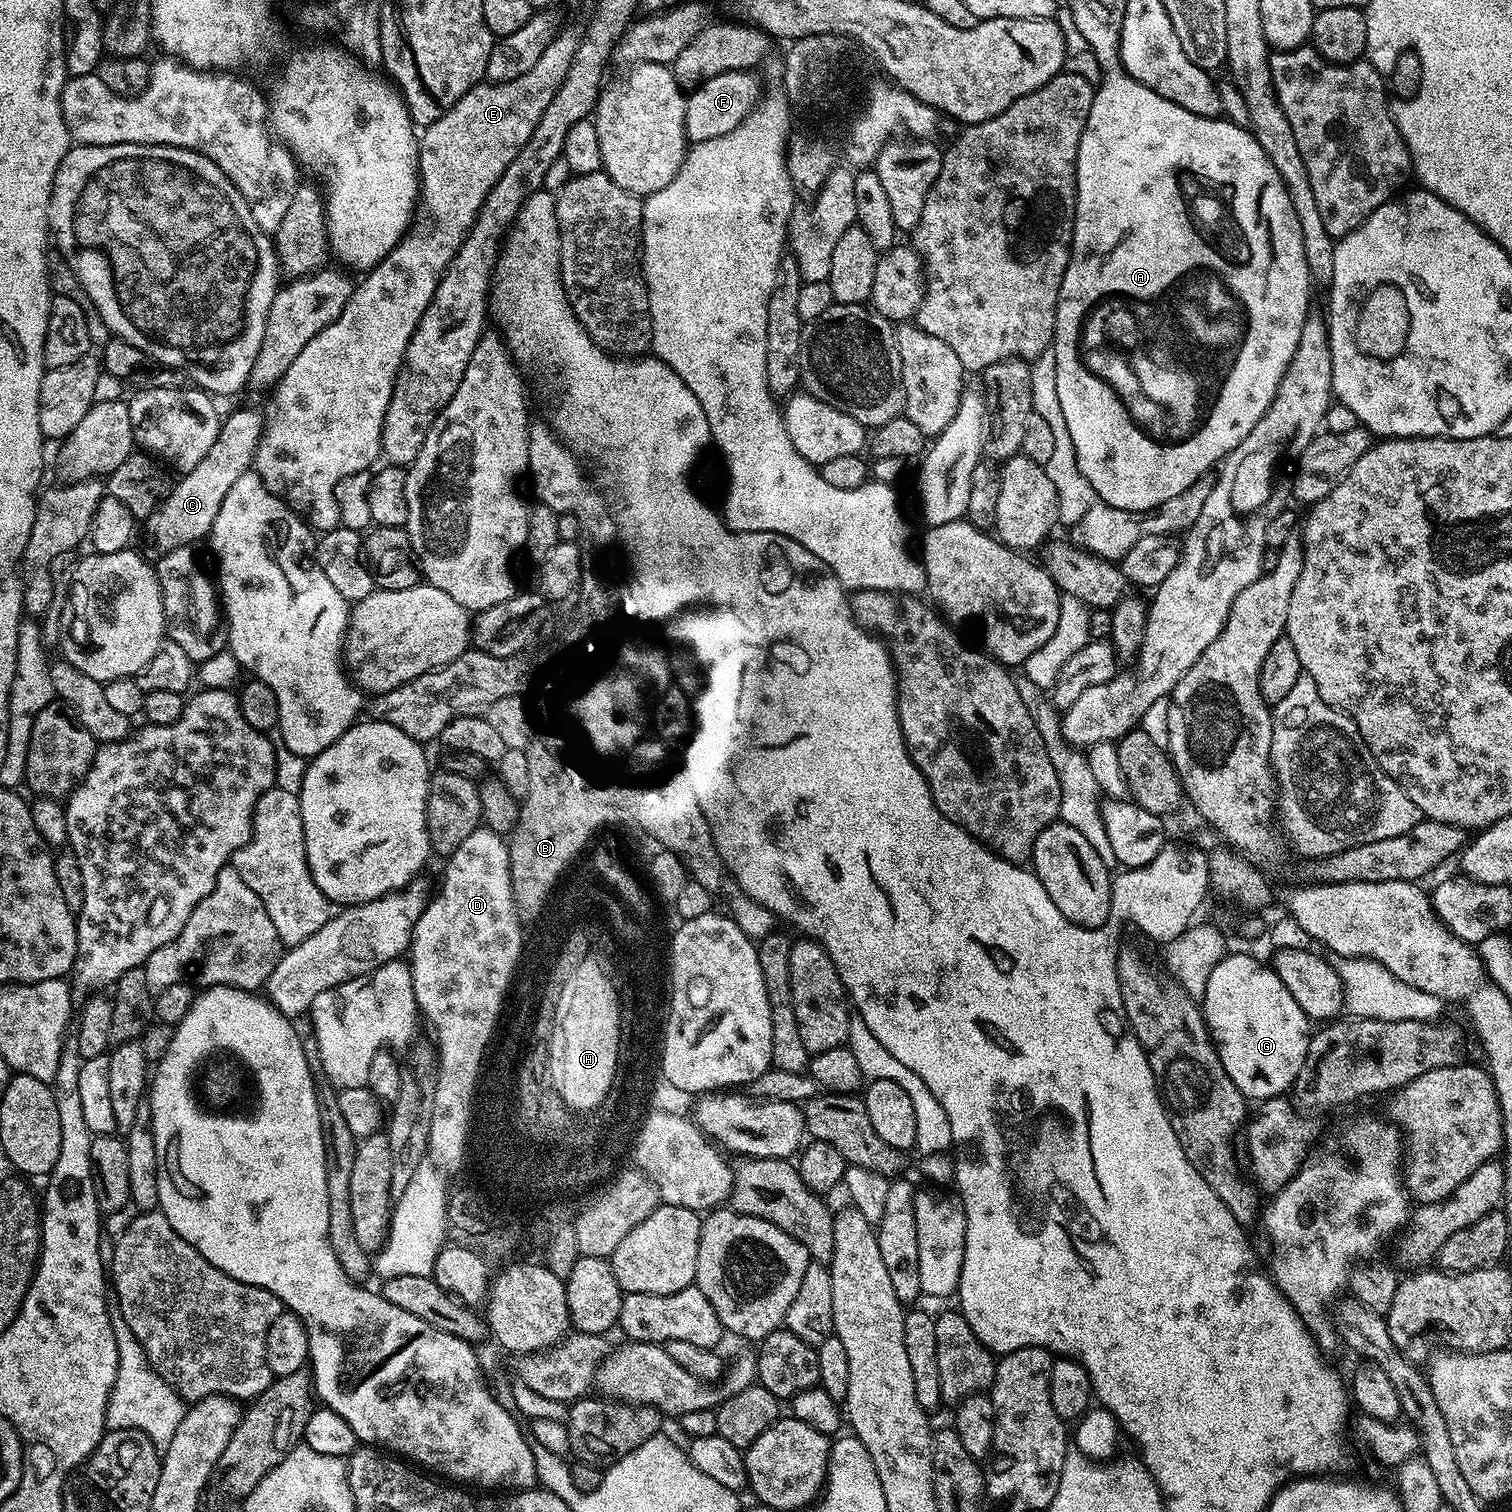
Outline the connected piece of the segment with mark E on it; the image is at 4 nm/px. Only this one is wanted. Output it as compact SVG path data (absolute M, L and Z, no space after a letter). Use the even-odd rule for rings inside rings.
M553 51L551 55L546 54L542 57L538 62L538 66L534 66L534 70L526 70L526 74L522 74L522 78L514 78L510 82L502 82L501 84L495 82L476 84L469 92L462 94L462 98L458 98L458 102L454 102L454 106L450 106L450 110L446 110L446 114L442 114L442 118L438 118L438 122L434 122L429 128L425 128L419 133L422 196L423 199L432 200L432 216L436 219L436 229L429 236L422 237L421 240L415 240L412 234L405 235L404 239L392 249L387 259L375 265L365 275L369 276L361 284L357 283L353 287L352 297L346 302L346 306L340 316L333 320L332 323L327 324L317 336L310 338L310 342L306 342L306 346L302 346L302 354L298 354L298 358L294 358L294 362L290 362L290 370L286 370L286 374L282 374L282 378L267 397L267 400L269 399L268 413L265 411L262 416L263 427L260 430L260 440L256 443L254 470L262 478L266 490L270 490L270 494L274 494L277 498L283 500L308 525L309 529L316 531L317 528L317 533L323 534L329 532L331 528L341 527L338 502L336 501L338 482L342 482L342 478L350 478L350 474L369 471L373 467L371 464L375 462L376 456L378 460L378 455L381 453L380 434L384 425L384 414L386 406L392 397L392 386L396 381L396 375L400 372L400 366L404 361L405 348L418 326L426 306L430 306L430 298L434 298L436 287L440 284L440 277L444 275L444 271L451 264L453 256L456 255L456 249L463 243L466 233L476 223L476 218L480 215L480 207L484 205L484 199L488 196L488 191L496 185L498 178L502 178L506 166L510 166L510 162L514 162L514 158L518 158L518 150L522 150L522 146L526 146L526 141L530 138L530 134L534 134L534 126L538 126L538 118L542 118L542 113L545 112L546 106L550 106L550 98L554 98L554 94L558 94L558 86L562 86L562 82L566 78L566 70L570 59L569 53L567 51L555 52Z

